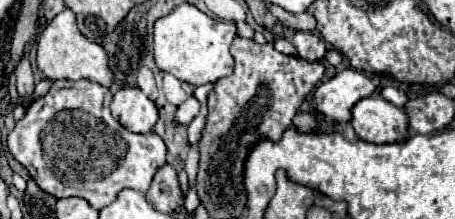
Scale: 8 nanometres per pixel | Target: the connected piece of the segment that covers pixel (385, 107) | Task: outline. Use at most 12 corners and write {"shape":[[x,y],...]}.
{"shape":[[377,94],[353,106],[351,126],[373,144],[409,136],[405,112]]}

